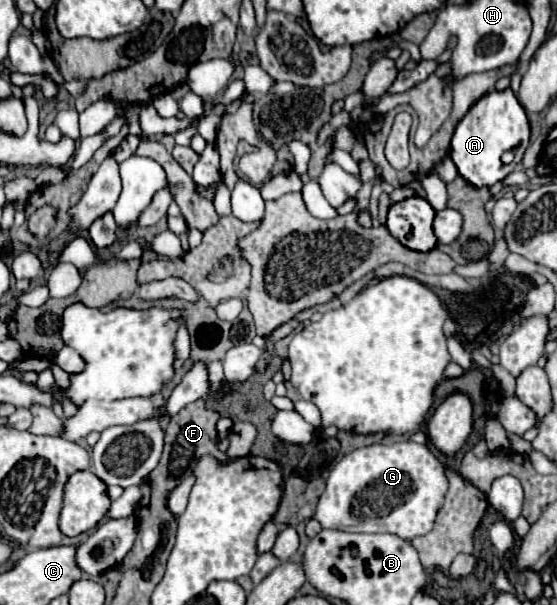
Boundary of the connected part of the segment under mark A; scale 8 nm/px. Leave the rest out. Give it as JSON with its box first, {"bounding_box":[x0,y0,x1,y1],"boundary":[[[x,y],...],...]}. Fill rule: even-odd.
{"bounding_box":[451,89,529,187],"boundary":[[[511,89],[505,91],[493,91],[483,95],[469,113],[459,121],[453,141],[451,141],[451,159],[457,165],[459,175],[475,185],[475,187],[491,187],[497,181],[503,181],[515,165],[523,159],[523,153],[529,143],[529,121],[527,115],[517,101],[515,93]],[[505,151],[513,151],[515,159],[511,165],[501,163],[501,155]]]}

